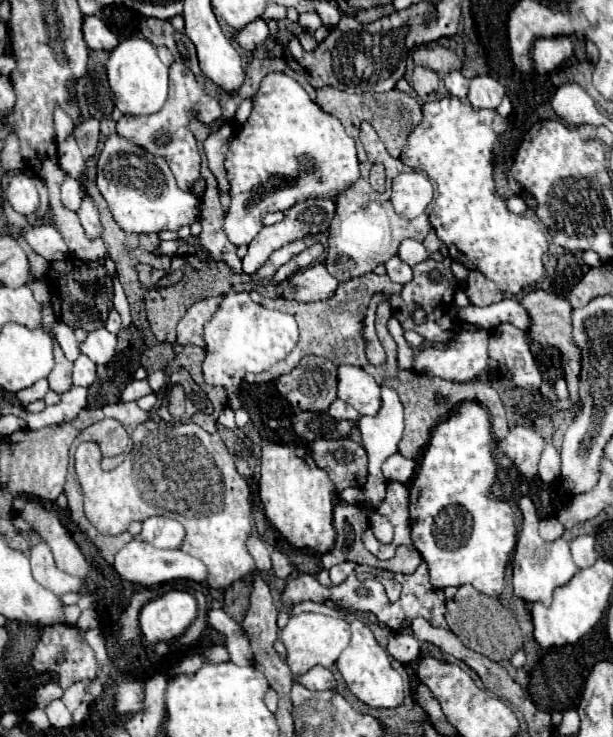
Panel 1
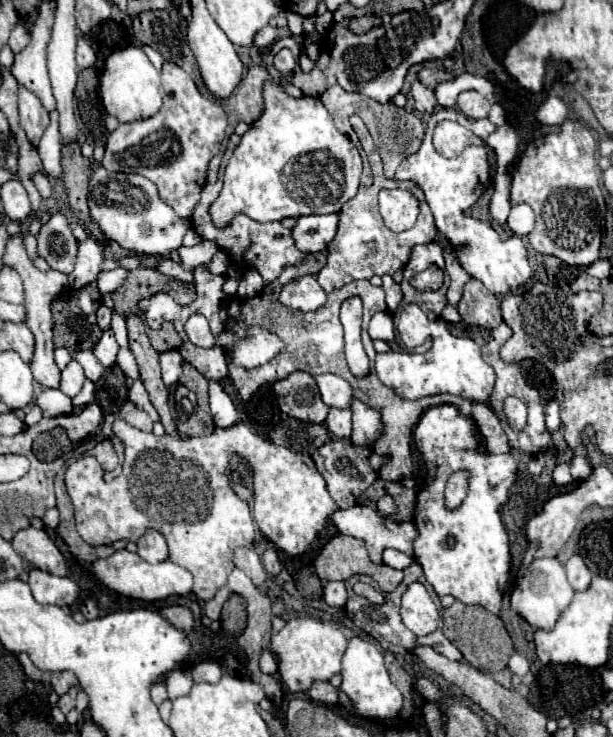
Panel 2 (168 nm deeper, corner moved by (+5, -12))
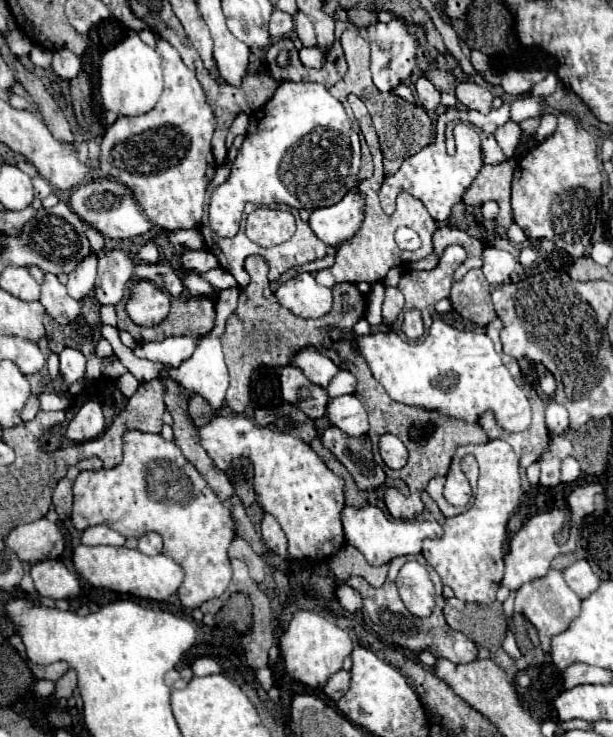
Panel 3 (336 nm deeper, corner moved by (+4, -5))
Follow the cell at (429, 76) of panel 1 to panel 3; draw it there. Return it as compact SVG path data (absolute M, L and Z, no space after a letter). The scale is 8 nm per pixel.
M419 77L417 83L415 83L415 89L417 89L417 99L419 103L427 109L427 111L435 111L441 103L441 95L439 91L433 87L433 83L427 79L427 77Z

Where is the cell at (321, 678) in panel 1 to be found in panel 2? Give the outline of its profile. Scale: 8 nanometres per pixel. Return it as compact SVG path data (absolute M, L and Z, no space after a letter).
M316 682L306 694L310 700L326 704L326 706L332 706L338 702L338 690L330 682Z

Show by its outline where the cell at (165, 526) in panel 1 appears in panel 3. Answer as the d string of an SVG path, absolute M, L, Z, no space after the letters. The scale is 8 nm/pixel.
M147 533L139 539L139 551L145 553L145 555L159 555L161 553L161 547L163 547L163 541L161 541L161 535L159 533Z

